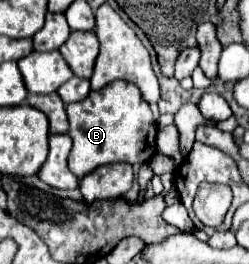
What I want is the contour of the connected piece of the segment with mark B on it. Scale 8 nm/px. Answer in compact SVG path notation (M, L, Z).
M112 81L104 89L92 91L84 101L66 105L66 113L70 119L68 135L74 141L68 167L78 179L100 165L116 161L146 163L156 153L156 119L132 83Z

